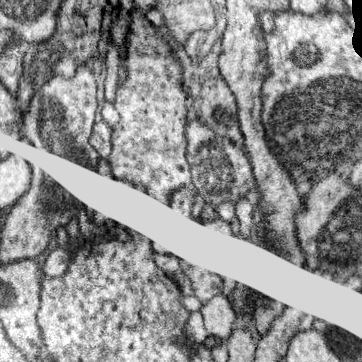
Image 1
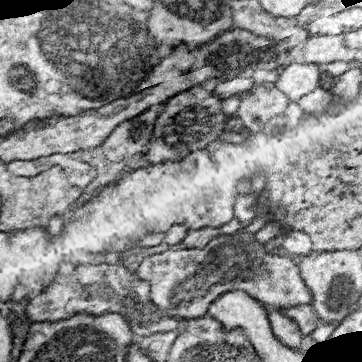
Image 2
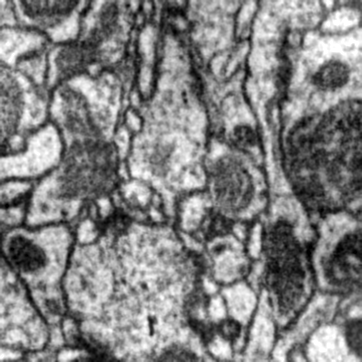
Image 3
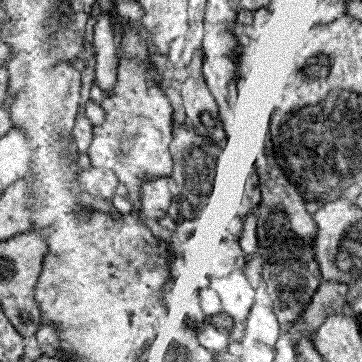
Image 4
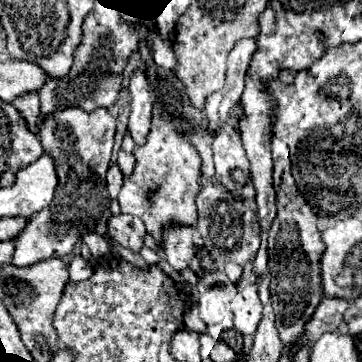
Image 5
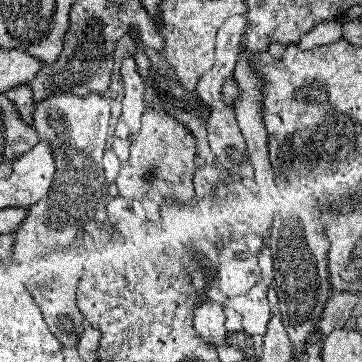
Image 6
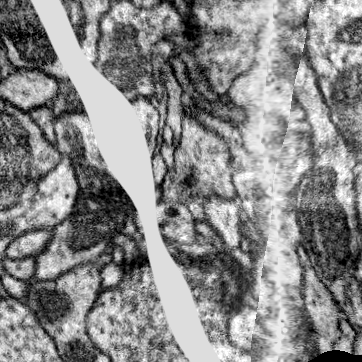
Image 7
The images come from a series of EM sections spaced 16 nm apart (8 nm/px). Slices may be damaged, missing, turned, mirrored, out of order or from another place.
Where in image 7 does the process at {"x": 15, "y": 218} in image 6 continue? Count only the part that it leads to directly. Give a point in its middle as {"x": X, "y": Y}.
{"x": 27, "y": 247}

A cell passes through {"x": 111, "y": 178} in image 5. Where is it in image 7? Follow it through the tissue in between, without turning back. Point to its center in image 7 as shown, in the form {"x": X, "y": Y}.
{"x": 159, "y": 170}

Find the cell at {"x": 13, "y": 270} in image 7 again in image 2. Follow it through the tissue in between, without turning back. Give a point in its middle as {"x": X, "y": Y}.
{"x": 307, "y": 318}

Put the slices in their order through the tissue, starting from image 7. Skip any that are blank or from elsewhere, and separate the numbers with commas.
7, 6, 5, 4, 3, 2, 1

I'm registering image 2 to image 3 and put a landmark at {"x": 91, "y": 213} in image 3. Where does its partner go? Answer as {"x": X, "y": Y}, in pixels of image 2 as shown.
{"x": 279, "y": 243}

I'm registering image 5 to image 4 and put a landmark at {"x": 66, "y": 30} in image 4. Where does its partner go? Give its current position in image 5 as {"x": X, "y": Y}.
{"x": 105, "y": 75}

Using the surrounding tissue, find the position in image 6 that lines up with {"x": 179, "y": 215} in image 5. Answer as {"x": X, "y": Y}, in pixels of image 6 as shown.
{"x": 178, "y": 197}

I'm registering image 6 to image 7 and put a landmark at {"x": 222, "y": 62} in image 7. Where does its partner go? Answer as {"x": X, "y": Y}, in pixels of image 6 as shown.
{"x": 187, "y": 61}

